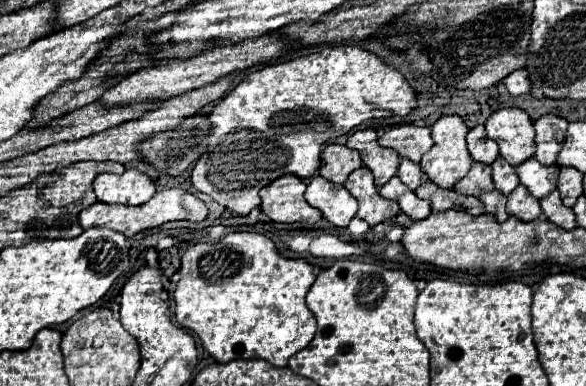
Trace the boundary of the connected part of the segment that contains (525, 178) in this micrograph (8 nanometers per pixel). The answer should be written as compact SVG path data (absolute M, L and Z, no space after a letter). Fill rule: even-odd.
M527 159L525 163L515 167L521 185L529 189L529 193L537 199L543 199L551 191L557 189L557 177L559 177L559 167L551 165L545 167L537 159Z

